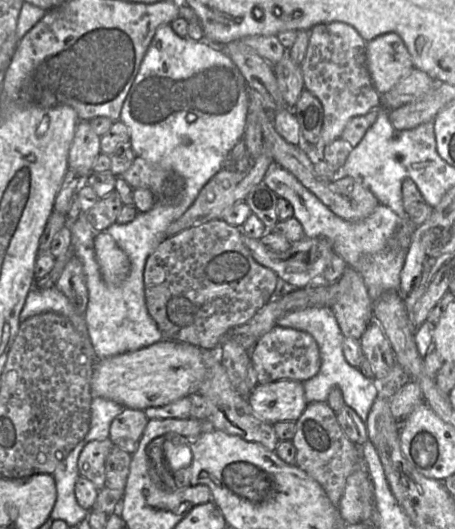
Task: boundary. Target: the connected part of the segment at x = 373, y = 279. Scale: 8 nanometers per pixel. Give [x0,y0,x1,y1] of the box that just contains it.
[262,163,407,302]

